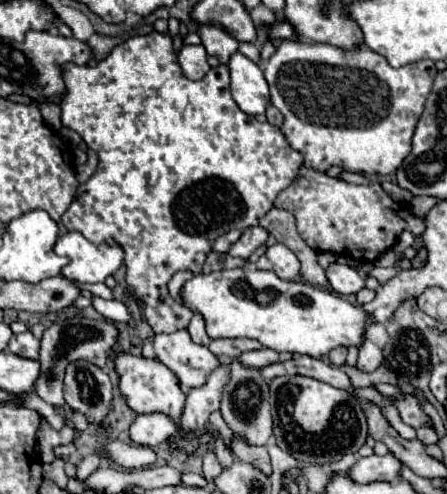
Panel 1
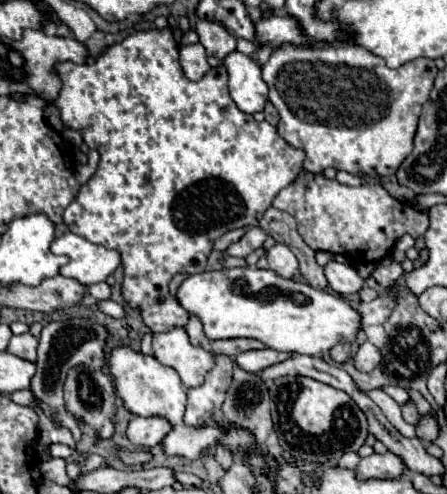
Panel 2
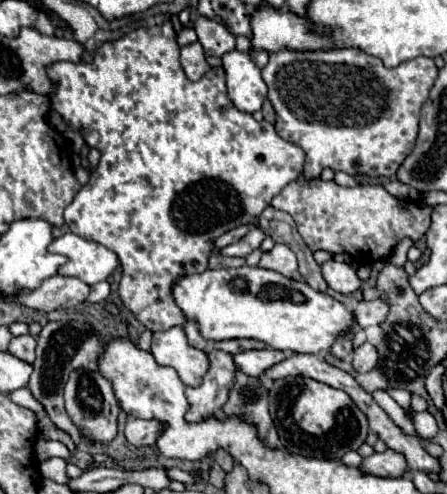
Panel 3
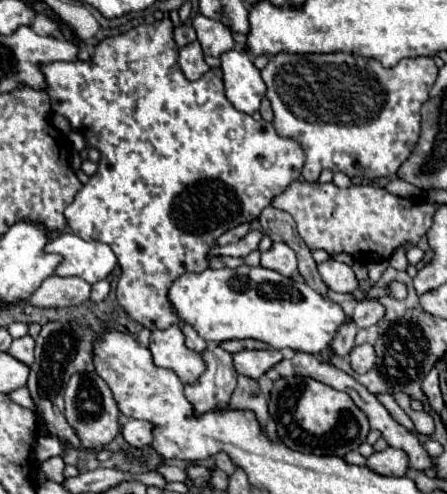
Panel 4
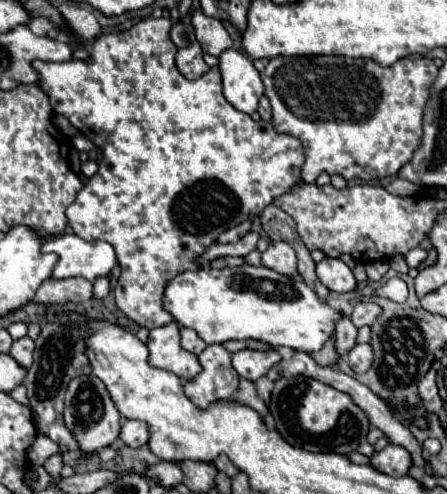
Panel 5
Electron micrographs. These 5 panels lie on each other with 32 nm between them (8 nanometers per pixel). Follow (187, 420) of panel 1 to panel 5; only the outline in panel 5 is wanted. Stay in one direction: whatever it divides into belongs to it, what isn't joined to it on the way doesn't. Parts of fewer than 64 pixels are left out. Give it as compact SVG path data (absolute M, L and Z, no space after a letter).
M212 344L200 354L204 366L192 382L186 382L186 396L200 408L208 408L218 400L230 400L238 388L238 374L232 368L232 354L222 344Z

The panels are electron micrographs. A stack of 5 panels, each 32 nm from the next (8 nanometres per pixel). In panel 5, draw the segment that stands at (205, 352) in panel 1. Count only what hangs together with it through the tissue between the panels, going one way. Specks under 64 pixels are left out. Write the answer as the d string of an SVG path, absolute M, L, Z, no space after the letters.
M176 322L166 324L164 328L150 330L148 350L150 364L154 368L170 370L184 382L194 380L202 372L198 356L180 346L180 328Z

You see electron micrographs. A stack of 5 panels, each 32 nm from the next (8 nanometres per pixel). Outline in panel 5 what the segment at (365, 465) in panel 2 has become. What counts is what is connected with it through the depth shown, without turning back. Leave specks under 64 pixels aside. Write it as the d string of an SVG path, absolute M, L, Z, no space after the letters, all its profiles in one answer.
M388 444L382 452L372 454L370 466L376 468L378 472L388 474L388 476L406 476L412 462L410 462L410 456L404 448Z

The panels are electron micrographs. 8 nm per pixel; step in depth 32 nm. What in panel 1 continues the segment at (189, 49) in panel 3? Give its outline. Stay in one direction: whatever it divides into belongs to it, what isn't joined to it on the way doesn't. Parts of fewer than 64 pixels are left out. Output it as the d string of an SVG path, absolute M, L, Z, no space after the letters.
M186 44L178 54L178 64L186 78L200 80L210 70L210 64L206 58L208 58L208 54L206 54L204 46L188 46Z

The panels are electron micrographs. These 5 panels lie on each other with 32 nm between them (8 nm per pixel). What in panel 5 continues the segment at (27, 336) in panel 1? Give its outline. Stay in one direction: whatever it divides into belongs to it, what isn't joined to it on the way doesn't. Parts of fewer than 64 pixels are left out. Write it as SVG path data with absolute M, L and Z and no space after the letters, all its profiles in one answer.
M24 336L20 340L14 340L14 344L10 348L10 356L18 364L22 364L24 368L30 368L32 366L32 352L34 352L34 342L28 336Z

